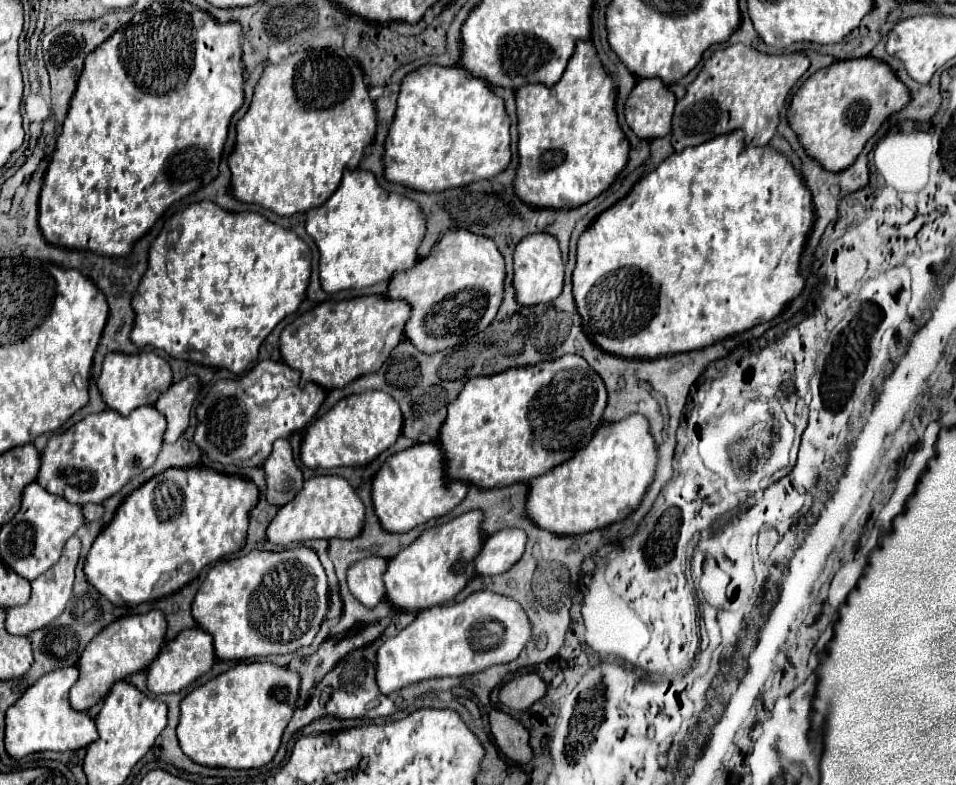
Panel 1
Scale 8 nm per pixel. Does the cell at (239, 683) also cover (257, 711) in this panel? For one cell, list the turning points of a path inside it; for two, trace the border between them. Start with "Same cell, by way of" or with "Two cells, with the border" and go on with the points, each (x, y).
Same cell, by way of (255, 692)

